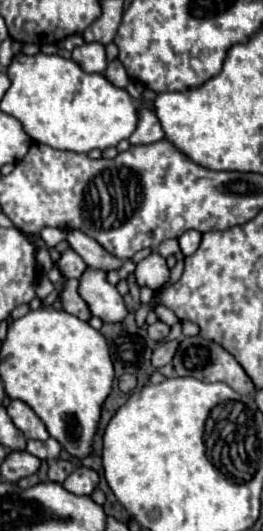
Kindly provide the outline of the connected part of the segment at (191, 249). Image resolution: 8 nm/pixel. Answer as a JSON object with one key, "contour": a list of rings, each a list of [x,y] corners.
{"contour":[[[193,229],[191,231],[185,231],[179,237],[179,247],[181,247],[181,251],[183,251],[185,257],[189,257],[191,253],[195,253],[197,247],[199,247],[199,243],[201,243],[201,233],[197,233]]]}

